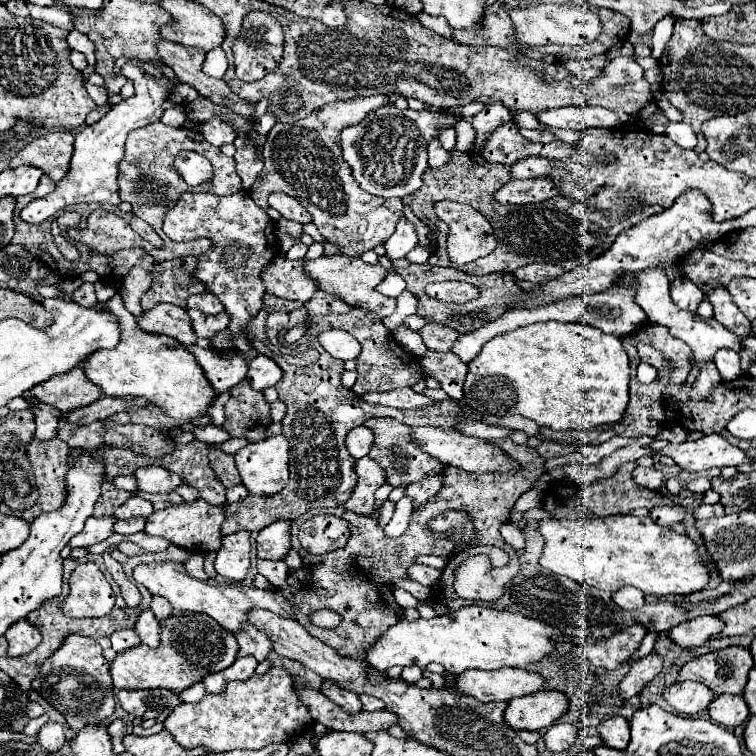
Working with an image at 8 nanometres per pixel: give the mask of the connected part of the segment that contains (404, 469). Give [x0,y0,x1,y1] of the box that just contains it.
[363,417,445,487]

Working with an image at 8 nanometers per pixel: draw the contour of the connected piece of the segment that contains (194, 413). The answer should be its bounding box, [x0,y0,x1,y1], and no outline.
[83,295,215,421]

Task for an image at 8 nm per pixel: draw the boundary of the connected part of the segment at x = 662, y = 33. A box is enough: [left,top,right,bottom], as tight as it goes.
[651,13,675,60]

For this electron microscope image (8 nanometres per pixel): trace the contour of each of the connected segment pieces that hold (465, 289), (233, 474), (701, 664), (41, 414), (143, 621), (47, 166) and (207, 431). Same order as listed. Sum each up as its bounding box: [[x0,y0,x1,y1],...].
[[425,281,481,305],[209,447,241,487],[679,647,753,693],[33,403,59,441],[135,609,159,647],[9,131,73,181],[193,425,231,445]]

